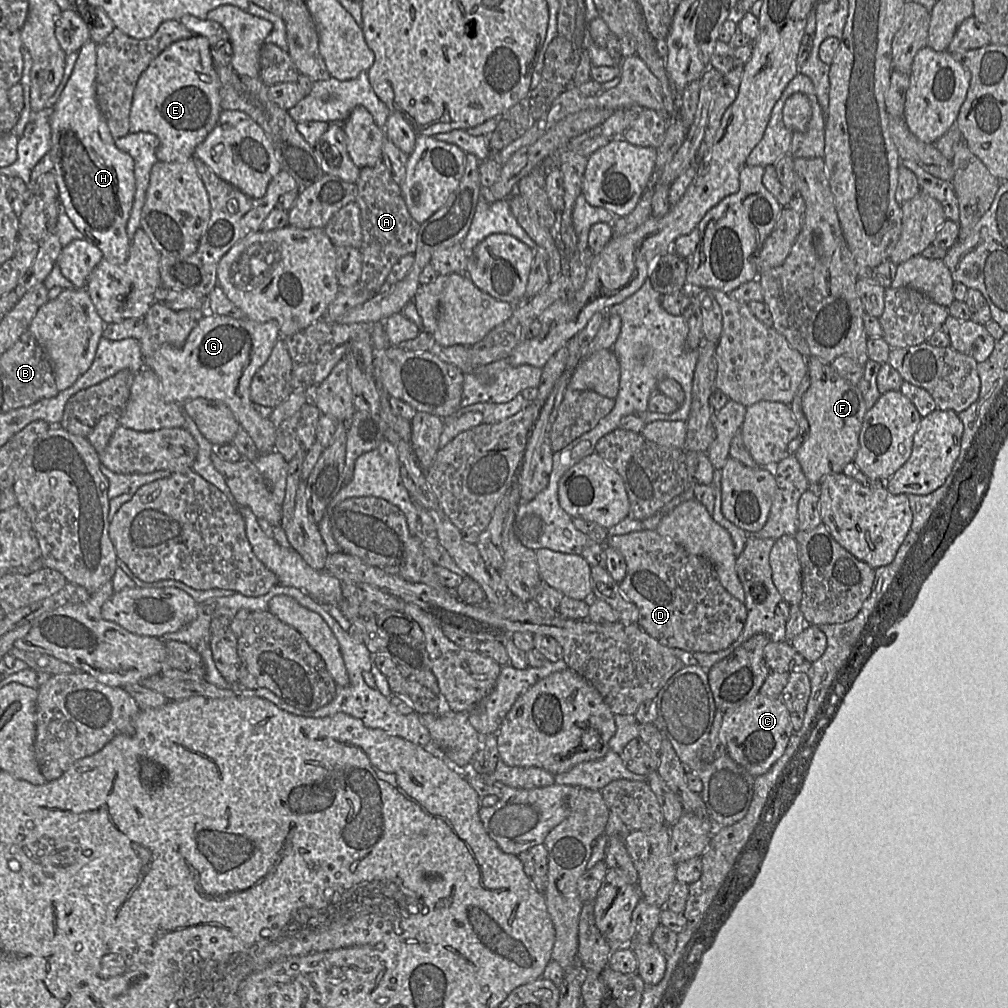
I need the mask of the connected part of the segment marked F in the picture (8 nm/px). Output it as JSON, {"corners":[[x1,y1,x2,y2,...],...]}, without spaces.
{"corners":[[817,357,807,358,810,386,802,397,802,410,809,423,809,430,800,447,794,453,810,486,818,487,821,479,830,473,841,473,846,465,853,463,859,448,859,435,866,412,863,395,857,385,851,384,836,373,831,363]]}

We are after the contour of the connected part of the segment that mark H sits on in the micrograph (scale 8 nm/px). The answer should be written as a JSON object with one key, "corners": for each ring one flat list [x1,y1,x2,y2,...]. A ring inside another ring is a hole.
{"corners":[[87,41,80,49,79,55,75,62,72,74,63,89,59,99,52,107,53,112,50,117,50,127,51,127,51,150,50,154,53,159,54,163,54,173,56,176,57,186,58,186,58,200,61,204,62,211,64,211,74,226,84,235,84,239,94,244,103,255,103,259,107,260,111,264,121,264,125,262,128,257,130,240,127,237,127,222,129,219,129,215,131,212,134,194,135,194,135,179,134,179,134,161,133,158,127,154,119,150,115,146,115,140,111,136,109,128,101,115,99,110,97,101,96,101,96,93,95,93,95,85,96,85,96,60,97,60,97,53,96,53,97,44,93,41]]}

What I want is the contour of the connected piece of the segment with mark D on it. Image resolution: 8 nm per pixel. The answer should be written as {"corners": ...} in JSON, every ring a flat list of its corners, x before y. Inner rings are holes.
{"corners":[[641,530,607,538,607,544,615,548,625,559,627,573,619,588,622,595,634,603,639,611,637,625,648,635,669,648,691,653,718,652,731,645,743,630,747,609,744,602,733,597,719,582,709,560,687,552,682,546,661,536,656,530]]}

